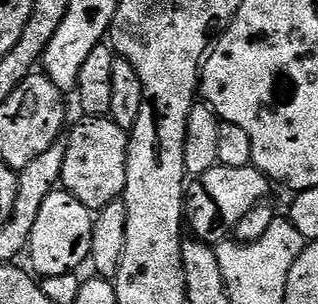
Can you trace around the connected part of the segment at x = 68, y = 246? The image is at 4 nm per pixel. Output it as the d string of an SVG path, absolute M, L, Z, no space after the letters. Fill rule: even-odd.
M63 187L53 189L42 208L38 211L38 220L34 222L34 231L30 231L26 257L32 260L30 269L37 278L50 275L66 275L77 272L80 264L92 256L92 222L93 210L86 208L74 195Z

